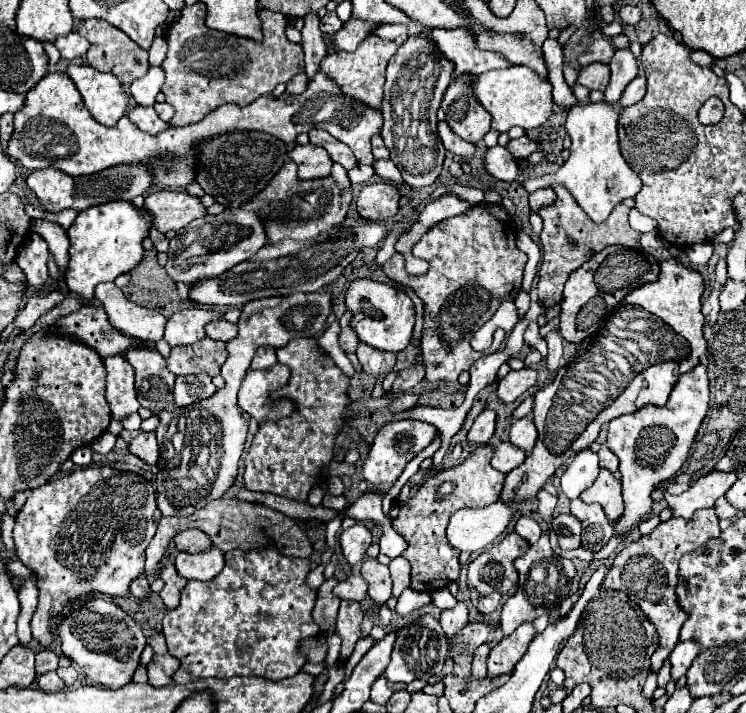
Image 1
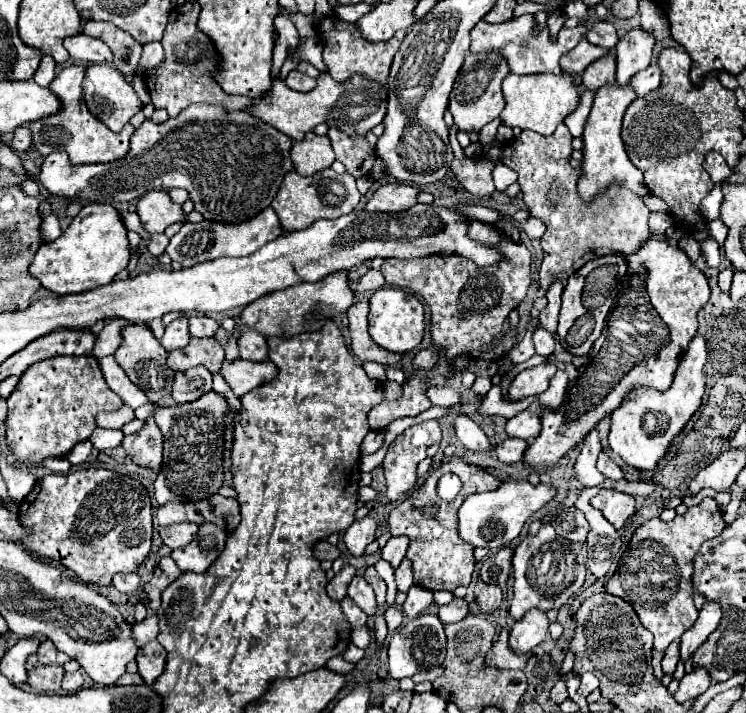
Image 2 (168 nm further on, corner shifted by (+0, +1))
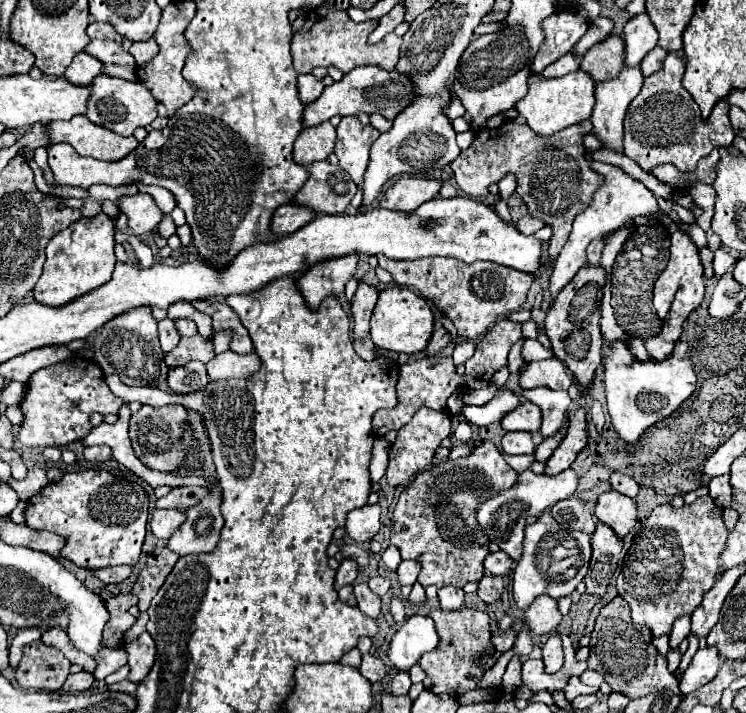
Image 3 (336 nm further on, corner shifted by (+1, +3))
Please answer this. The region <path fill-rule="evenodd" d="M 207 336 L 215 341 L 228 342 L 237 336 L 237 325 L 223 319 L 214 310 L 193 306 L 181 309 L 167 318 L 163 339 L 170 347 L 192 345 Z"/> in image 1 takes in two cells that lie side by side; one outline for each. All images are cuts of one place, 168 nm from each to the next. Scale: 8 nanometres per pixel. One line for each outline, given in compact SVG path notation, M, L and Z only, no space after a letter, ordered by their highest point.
M197 305L189 309L181 309L167 318L163 339L171 348L192 345L204 338L204 326L210 320L221 318L223 314Z
M212 319L204 326L205 336L215 341L228 342L237 336L237 325L229 323L227 320Z

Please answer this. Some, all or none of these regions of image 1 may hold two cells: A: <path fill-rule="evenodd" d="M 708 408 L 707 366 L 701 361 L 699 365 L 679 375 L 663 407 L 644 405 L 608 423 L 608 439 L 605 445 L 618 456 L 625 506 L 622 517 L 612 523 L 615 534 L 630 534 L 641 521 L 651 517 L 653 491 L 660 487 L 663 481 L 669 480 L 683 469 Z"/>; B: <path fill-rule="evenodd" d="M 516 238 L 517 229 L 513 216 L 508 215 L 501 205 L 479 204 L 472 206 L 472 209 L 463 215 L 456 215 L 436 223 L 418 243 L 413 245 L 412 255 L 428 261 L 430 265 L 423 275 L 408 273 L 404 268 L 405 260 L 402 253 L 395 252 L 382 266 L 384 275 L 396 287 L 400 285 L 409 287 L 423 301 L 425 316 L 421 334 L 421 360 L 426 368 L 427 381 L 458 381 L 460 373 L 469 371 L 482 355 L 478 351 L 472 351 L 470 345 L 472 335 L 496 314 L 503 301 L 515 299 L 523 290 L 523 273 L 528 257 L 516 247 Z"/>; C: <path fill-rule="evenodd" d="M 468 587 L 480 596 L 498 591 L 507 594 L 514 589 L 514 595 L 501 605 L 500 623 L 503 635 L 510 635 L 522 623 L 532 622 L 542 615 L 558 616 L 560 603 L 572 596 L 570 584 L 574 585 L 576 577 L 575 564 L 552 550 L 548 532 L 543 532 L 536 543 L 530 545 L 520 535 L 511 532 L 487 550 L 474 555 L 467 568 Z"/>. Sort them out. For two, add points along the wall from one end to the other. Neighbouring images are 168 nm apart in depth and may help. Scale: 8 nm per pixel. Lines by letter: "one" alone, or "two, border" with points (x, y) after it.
A: one
B: one
C: two, border (530, 545), (513, 562), (518, 576), (515, 588)

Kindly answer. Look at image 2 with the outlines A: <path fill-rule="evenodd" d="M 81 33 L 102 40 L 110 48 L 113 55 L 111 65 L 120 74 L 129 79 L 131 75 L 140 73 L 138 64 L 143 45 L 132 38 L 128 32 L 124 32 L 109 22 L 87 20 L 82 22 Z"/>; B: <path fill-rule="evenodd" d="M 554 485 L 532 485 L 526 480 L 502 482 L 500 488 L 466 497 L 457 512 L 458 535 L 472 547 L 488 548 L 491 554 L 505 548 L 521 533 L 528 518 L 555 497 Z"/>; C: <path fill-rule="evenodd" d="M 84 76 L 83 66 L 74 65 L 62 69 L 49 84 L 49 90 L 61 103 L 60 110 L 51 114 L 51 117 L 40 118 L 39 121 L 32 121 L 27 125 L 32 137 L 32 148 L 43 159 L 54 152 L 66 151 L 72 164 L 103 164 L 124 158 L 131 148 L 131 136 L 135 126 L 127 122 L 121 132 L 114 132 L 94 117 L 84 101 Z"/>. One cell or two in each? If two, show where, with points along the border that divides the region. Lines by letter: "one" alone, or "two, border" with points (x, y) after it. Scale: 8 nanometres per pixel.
A: one
B: one
C: one

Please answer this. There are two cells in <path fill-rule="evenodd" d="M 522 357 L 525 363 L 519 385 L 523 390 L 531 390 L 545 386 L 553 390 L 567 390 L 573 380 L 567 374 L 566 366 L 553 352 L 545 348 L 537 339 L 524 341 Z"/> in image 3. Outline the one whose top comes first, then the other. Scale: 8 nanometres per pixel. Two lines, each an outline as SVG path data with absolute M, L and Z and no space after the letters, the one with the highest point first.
M526 339L524 342L522 357L525 364L553 358L552 350L545 348L537 339Z
M557 357L525 364L520 373L519 385L523 390L541 386L553 390L567 390L574 382L567 374L565 364Z

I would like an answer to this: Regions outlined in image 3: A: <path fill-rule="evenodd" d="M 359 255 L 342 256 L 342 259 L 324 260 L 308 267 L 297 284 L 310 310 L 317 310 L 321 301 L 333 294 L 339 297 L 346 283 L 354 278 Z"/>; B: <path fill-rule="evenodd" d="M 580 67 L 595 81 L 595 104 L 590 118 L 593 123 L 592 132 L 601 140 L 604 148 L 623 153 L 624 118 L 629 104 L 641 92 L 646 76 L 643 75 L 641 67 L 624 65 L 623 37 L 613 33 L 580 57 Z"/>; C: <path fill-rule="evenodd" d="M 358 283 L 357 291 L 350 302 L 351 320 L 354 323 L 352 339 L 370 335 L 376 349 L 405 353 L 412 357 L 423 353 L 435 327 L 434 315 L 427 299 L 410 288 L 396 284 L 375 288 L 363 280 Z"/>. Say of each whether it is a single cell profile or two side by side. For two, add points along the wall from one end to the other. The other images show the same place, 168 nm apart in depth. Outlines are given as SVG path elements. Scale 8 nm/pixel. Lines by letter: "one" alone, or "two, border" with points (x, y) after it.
A: one
B: two, border (624, 65), (611, 79), (600, 80), (595, 83)
C: two, border (379, 288), (369, 319), (370, 334)

